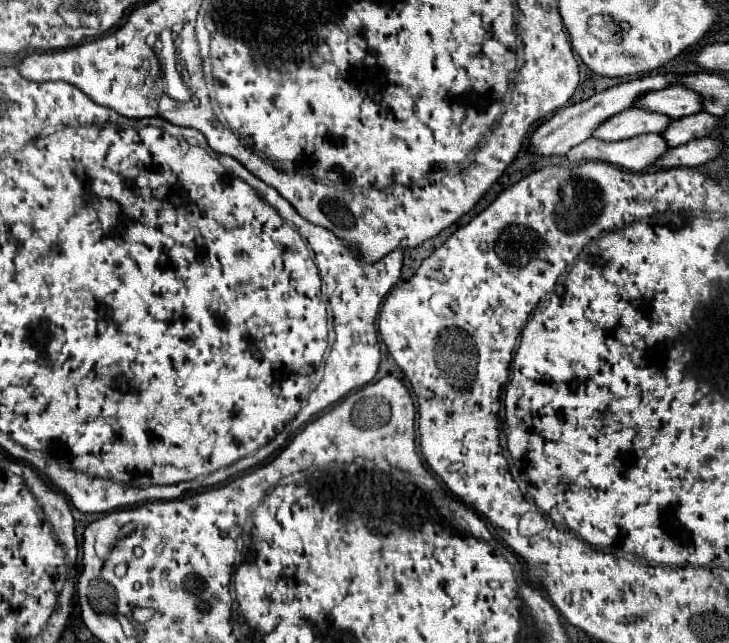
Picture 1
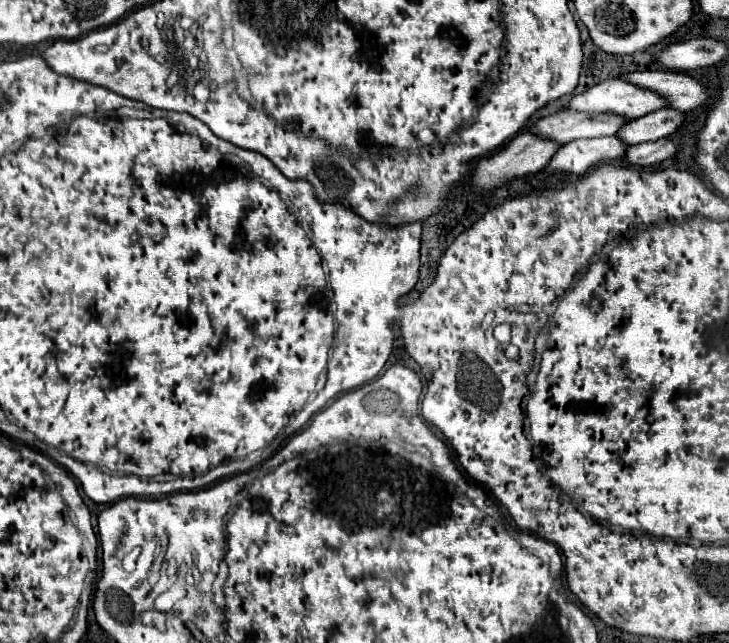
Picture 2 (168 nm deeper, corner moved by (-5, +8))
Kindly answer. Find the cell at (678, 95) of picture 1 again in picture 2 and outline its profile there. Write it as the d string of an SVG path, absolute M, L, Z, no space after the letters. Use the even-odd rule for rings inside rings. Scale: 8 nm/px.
M604 80L590 90L572 98L570 108L580 112L614 112L626 118L640 118L654 110L666 108L670 102L654 90L640 88L626 80Z

